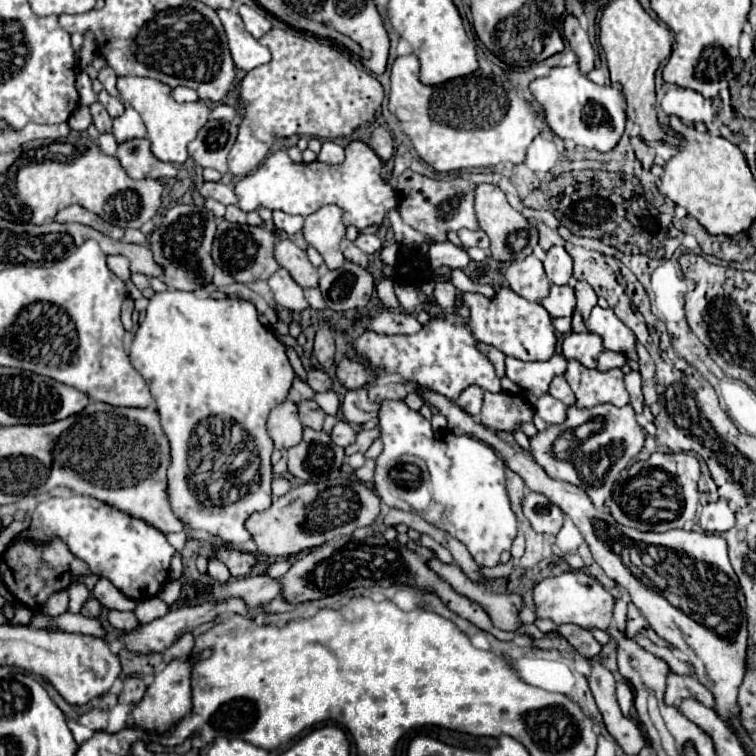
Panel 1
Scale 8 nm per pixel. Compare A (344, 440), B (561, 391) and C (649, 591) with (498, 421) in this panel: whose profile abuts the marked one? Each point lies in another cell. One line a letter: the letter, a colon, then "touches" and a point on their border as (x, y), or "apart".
A: apart
B: apart
C: touches (488, 427)

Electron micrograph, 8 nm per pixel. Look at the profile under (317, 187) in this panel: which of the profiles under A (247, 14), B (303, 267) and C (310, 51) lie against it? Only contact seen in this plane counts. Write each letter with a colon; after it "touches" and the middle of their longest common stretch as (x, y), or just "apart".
A: apart
B: apart
C: touches (257, 167)

